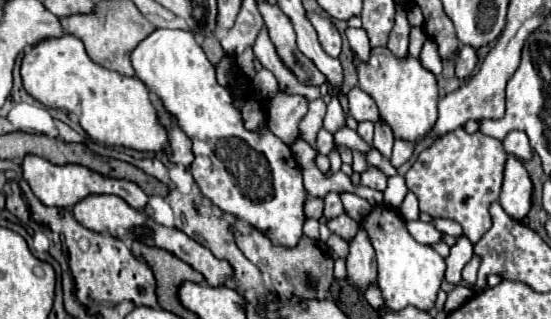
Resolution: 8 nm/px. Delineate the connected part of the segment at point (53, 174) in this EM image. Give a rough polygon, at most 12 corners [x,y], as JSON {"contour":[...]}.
{"contour":[[25,155],[23,177],[49,207],[111,193],[133,209],[147,195],[127,179]]}

